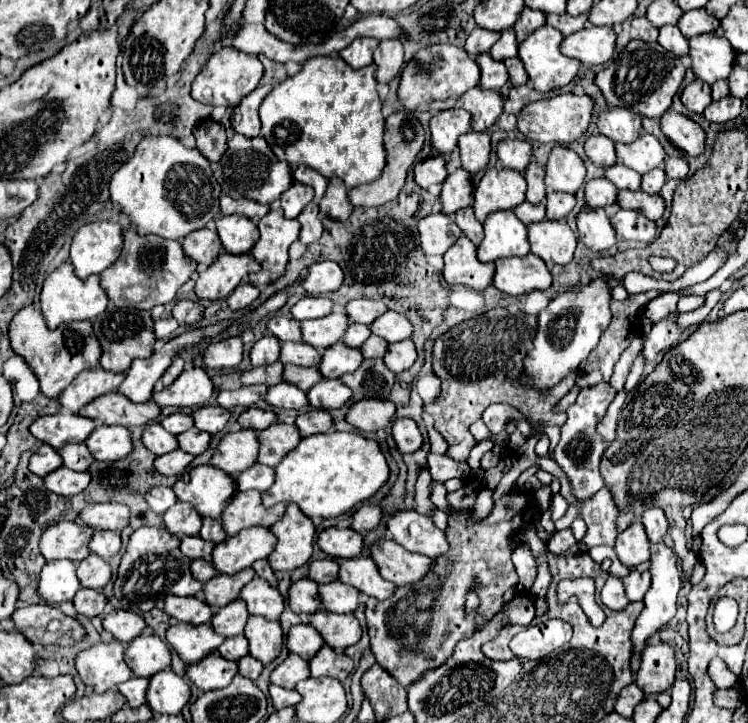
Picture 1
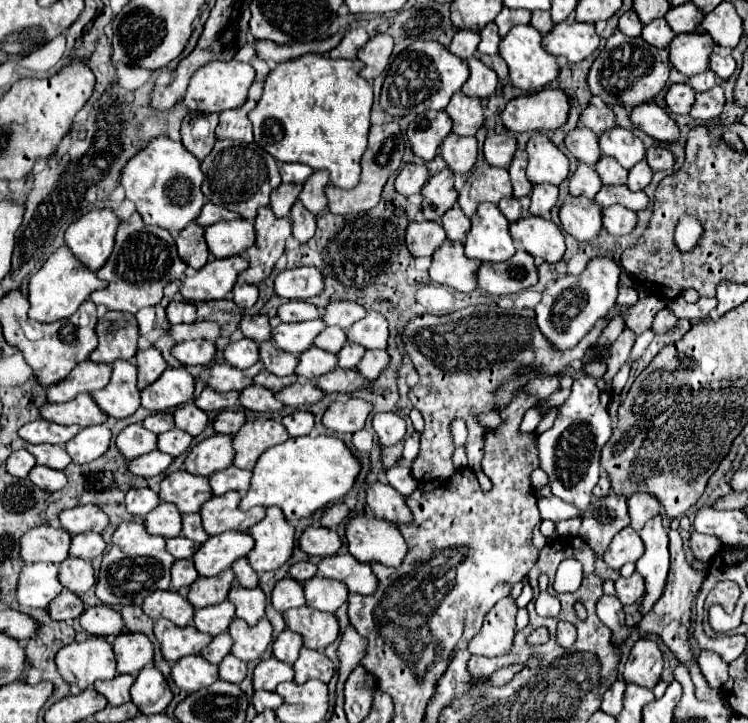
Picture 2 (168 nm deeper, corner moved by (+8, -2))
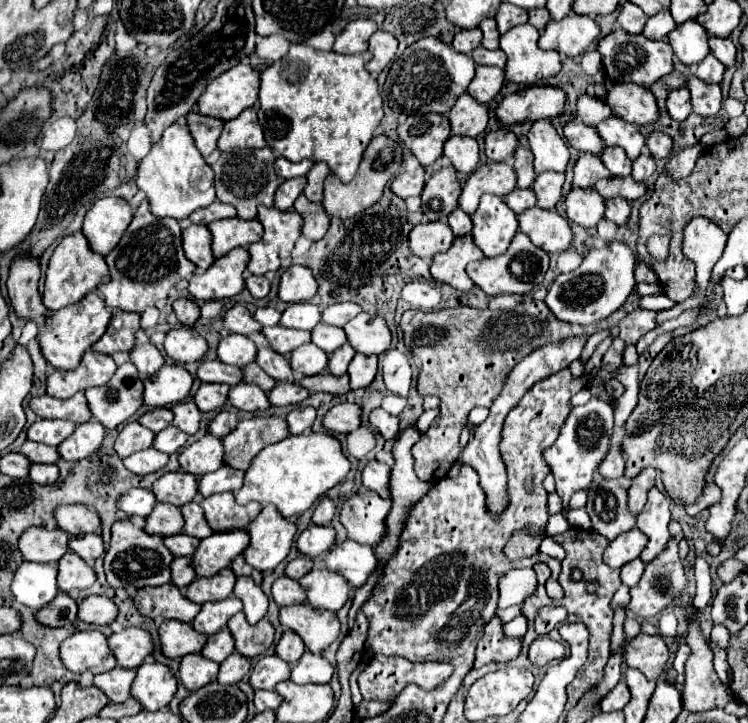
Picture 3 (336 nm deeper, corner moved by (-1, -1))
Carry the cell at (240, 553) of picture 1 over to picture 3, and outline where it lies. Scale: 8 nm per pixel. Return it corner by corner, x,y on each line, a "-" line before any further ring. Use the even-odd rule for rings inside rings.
245,530
217,532
203,538
193,554
193,568
197,576
215,576
219,570
227,568
239,554
245,552
249,544
249,534

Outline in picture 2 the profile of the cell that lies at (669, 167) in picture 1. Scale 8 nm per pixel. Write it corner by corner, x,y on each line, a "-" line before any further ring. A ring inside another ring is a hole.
652,145
646,149
646,161
652,167
652,171
662,171
662,169
672,169
674,165
674,155
668,147
664,145

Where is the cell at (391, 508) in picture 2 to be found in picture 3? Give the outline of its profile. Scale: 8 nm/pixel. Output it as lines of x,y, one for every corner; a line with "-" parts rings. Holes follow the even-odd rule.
371,460
363,470
363,488
377,492
385,500
391,498
389,480
391,480
391,468
377,460

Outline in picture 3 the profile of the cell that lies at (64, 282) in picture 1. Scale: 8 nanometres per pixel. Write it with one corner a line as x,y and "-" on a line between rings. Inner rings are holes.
75,232
71,236
65,236
61,244
55,248
47,272
45,272
45,292
43,292
43,304
49,310
59,310
71,304
77,304
81,298
85,298
91,290
95,290
99,284
109,282
109,270
105,264
105,258
91,252
87,238
81,232

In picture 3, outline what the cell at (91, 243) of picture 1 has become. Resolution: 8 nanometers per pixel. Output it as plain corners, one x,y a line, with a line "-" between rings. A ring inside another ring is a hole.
121,198
97,200
83,220
83,234
91,244
93,252
107,256
121,240
133,218
131,206

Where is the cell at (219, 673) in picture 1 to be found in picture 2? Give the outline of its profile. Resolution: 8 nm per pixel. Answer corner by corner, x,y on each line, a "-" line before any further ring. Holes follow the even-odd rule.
188,655
172,665
172,679
182,691
194,693
196,689
210,687
218,679
218,667
200,655

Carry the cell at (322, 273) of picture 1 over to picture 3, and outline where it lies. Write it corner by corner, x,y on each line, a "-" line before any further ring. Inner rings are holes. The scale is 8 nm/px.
289,266
281,276
279,298
287,304
307,302
317,294
317,290
317,280
307,266

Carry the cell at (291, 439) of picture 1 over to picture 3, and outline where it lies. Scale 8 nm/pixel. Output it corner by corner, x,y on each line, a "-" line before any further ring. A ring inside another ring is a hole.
255,416
249,420
241,420
239,426
223,438
225,464
239,470
247,470
255,454
259,454
265,446
275,444
287,436
287,422
277,416

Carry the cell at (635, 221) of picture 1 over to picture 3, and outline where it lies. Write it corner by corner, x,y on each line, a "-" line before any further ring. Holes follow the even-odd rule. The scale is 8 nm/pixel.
625,198
607,200
607,210
605,210
607,220
613,220
617,226
625,226
629,216
631,216
631,202
627,202

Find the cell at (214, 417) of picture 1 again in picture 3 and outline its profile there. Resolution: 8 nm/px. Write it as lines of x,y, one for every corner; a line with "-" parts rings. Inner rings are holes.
193,400
175,404
175,406
171,406
171,410
173,410
173,414
175,414
173,426
177,426
179,430
183,430
183,432
189,434
189,436
199,430
199,424
201,424
201,410
197,408
197,404
195,404

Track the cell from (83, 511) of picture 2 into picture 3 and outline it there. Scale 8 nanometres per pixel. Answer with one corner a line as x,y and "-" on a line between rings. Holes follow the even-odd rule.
83,504
61,506
55,510
55,518
59,528
67,534
89,534
101,528
101,516

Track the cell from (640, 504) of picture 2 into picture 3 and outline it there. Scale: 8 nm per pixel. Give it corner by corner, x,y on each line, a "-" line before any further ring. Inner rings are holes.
645,468
639,476
633,478
633,484
629,488
629,512
633,516
637,516
647,504
647,492
655,486
655,476
657,476
655,468

